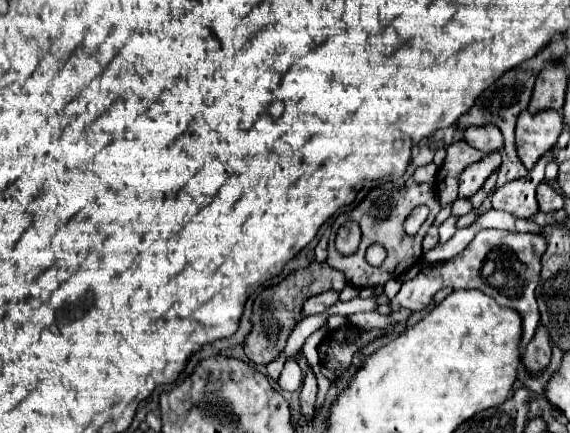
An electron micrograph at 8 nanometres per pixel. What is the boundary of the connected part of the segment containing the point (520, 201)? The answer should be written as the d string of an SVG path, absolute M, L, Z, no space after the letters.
M553 151L547 153L547 155L531 169L531 175L529 175L529 177L519 179L519 181L505 183L503 187L497 187L495 193L493 193L493 197L491 197L493 209L501 209L501 211L513 213L513 215L523 217L523 219L533 217L533 215L539 211L539 205L537 205L537 199L535 199L535 189L537 189L537 185L543 181L545 165L547 165L551 159L553 159Z

